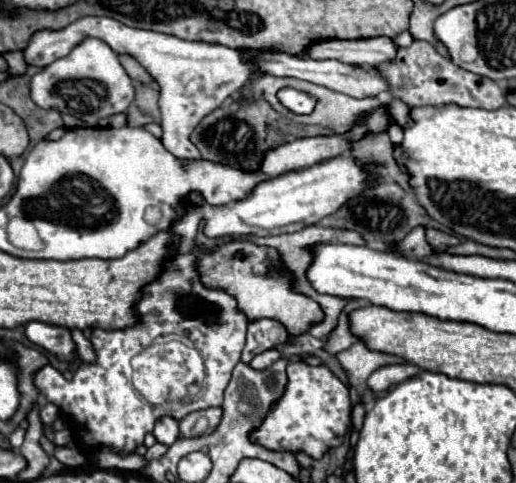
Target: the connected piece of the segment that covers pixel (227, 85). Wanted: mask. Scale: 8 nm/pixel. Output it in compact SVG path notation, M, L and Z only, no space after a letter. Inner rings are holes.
M82 17L62 31L38 31L24 49L24 59L28 65L46 67L56 59L66 57L78 43L88 37L96 37L112 47L118 55L132 55L140 61L160 85L160 111L162 111L162 145L178 159L198 159L200 153L190 141L194 127L218 109L224 99L238 93L242 87L250 85L264 73L254 61L254 53L266 53L266 49L242 51L226 45L204 43L204 41L184 41L174 35L154 33L146 29L134 29L114 21L110 17Z

